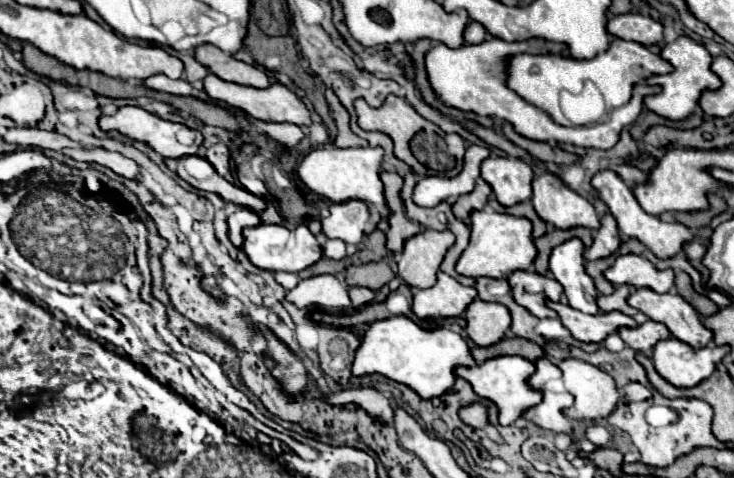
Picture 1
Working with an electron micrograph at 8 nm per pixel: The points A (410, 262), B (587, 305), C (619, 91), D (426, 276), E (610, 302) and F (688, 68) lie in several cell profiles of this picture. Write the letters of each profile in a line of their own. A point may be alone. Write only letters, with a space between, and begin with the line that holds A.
A D
B
C
E
F

